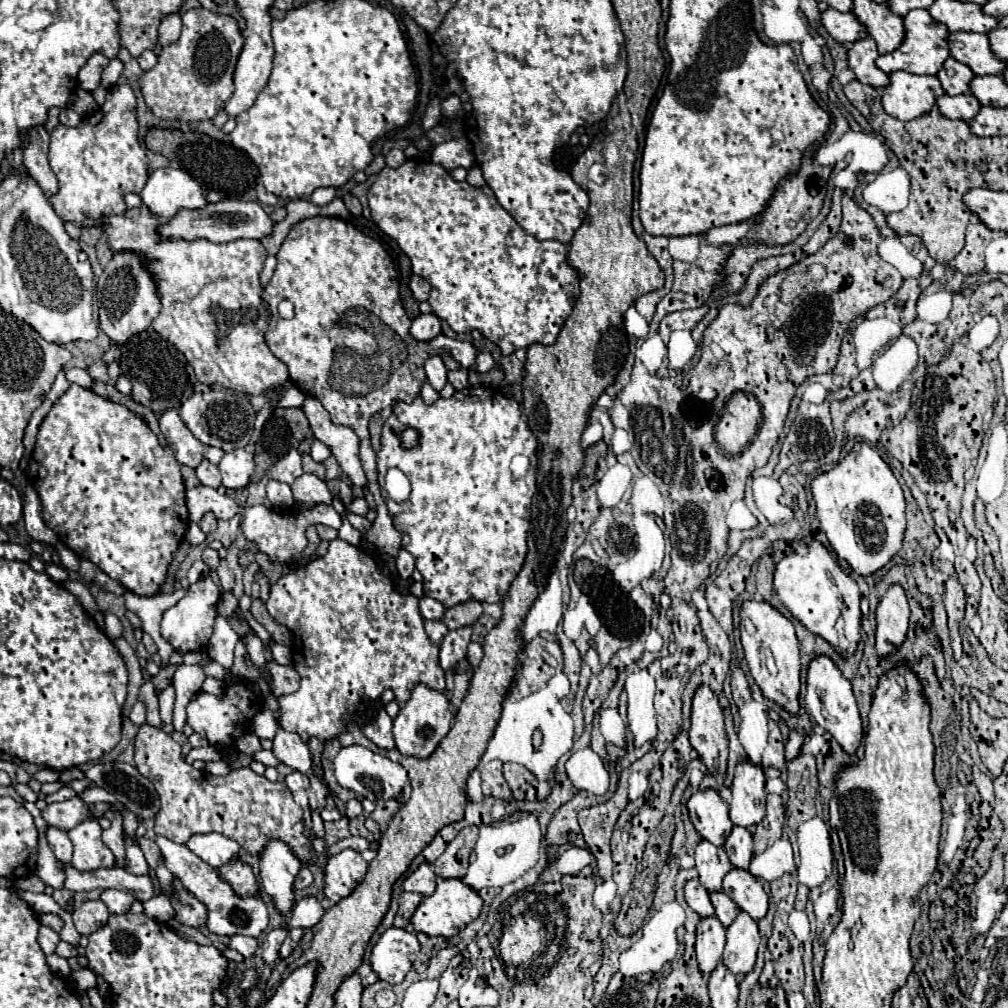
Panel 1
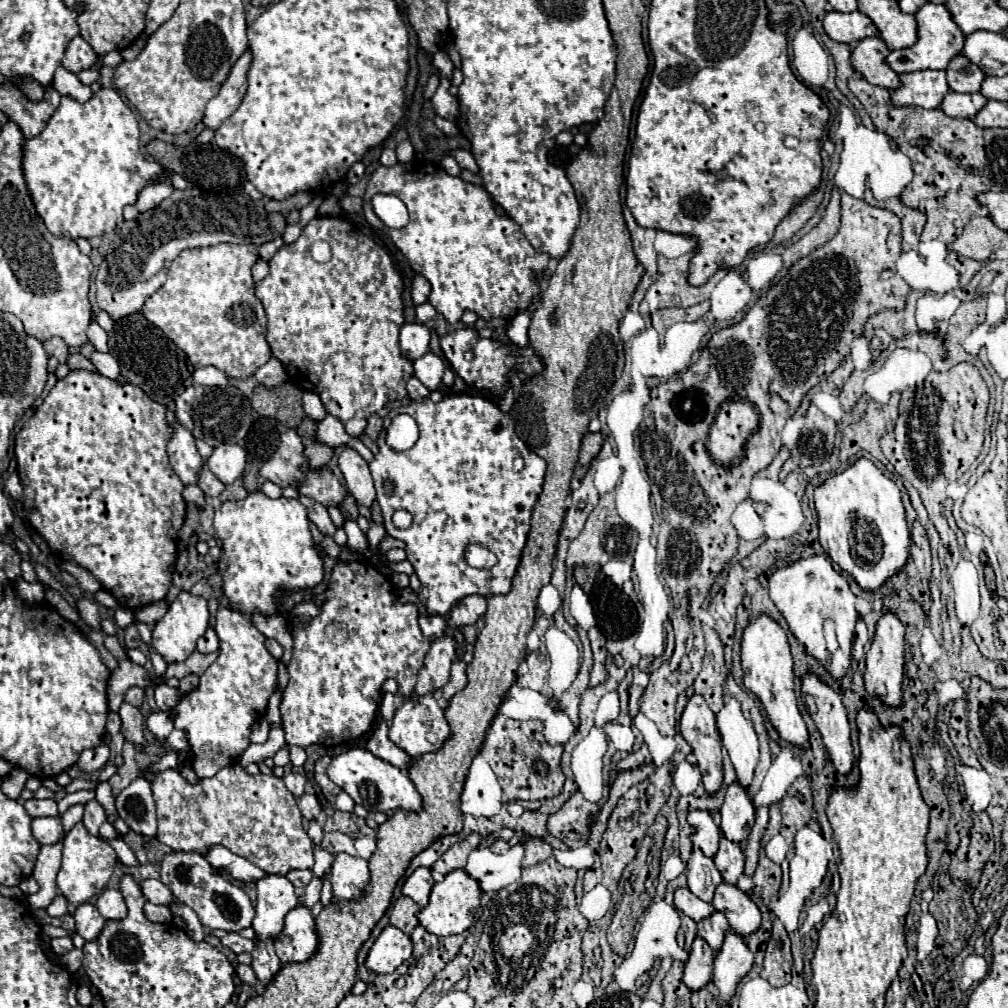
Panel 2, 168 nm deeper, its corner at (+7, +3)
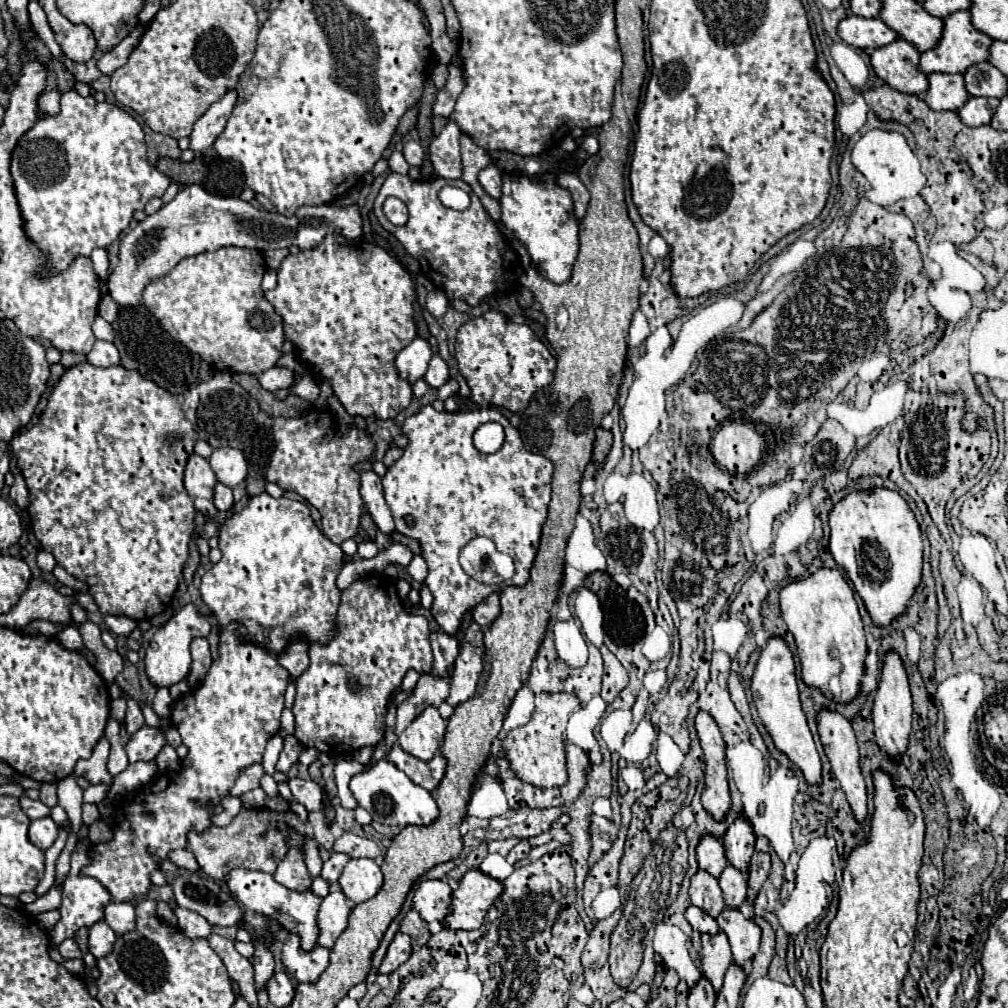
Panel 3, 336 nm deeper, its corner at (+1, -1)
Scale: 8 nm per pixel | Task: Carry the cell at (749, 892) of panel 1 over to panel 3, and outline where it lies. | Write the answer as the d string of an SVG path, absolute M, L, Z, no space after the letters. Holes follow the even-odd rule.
M724 908L722 914L716 918L720 930L728 936L732 948L732 964L746 966L760 946L760 928L754 920L748 920L740 914L740 910Z

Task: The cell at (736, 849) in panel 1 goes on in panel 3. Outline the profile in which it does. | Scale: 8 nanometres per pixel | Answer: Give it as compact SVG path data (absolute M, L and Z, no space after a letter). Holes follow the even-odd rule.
M728 864L718 882L724 894L724 904L728 908L740 908L746 900L746 874Z

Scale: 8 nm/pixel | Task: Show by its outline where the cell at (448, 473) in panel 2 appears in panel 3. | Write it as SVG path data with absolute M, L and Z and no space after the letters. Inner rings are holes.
M424 406L418 414L406 418L404 422L404 434L408 436L410 444L404 448L402 458L388 468L388 474L384 476L384 496L388 502L388 508L392 510L392 518L396 522L396 530L416 538L422 544L422 556L428 564L428 576L424 584L430 588L434 596L432 614L440 628L454 636L460 628L460 620L466 610L474 608L486 596L492 592L498 592L498 586L486 586L482 582L472 580L460 566L458 554L460 550L476 536L490 538L500 552L506 552L514 558L516 574L512 578L514 586L524 586L532 562L536 558L536 550L540 544L542 524L548 514L550 504L550 482L552 482L552 464L540 454L532 454L524 448L518 430L494 408L472 408L462 412L436 412L432 406ZM484 422L498 422L504 426L506 442L504 446L494 454L482 454L472 444L474 430ZM406 516L412 516L414 524L406 524Z

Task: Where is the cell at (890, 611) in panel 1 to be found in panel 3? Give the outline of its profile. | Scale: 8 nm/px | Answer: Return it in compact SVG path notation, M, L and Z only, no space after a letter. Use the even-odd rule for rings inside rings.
M888 652L884 658L884 668L882 668L882 678L876 690L874 698L874 708L872 708L872 720L874 720L874 738L876 744L882 748L882 752L894 760L900 760L906 754L908 746L908 736L912 730L912 698L910 698L910 688L908 688L908 676L902 666L902 660L898 654Z

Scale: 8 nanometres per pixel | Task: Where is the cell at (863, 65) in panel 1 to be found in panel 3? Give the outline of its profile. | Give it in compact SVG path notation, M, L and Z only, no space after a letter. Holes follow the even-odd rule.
M902 38L888 46L876 48L870 56L876 76L894 90L906 94L922 94L928 88L928 76L918 72L918 60L920 52Z

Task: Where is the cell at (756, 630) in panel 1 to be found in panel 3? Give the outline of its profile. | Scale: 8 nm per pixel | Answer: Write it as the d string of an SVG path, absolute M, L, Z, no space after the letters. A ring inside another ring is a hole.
M770 638L766 648L760 654L760 660L756 664L754 676L752 676L752 700L754 706L758 710L758 716L764 724L764 728L768 730L768 734L772 736L774 746L784 752L796 768L802 770L806 784L820 784L820 756L816 752L806 716L802 712L800 706L800 696L798 696L798 686L796 686L796 668L794 668L794 660L792 660L792 652L788 650L786 642L782 638Z

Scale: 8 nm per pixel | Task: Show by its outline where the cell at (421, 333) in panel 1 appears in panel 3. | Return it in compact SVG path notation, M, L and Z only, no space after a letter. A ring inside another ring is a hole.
M414 338L406 348L402 348L402 352L398 352L394 368L402 380L414 384L426 374L430 358L432 358L430 344L424 338Z

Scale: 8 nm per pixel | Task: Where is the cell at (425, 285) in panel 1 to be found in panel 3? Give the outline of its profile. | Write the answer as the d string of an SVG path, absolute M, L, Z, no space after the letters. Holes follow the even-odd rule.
M432 290L426 296L426 308L434 318L442 318L446 314L448 306L450 306L450 302L448 302L448 298L446 298L446 294L442 290Z

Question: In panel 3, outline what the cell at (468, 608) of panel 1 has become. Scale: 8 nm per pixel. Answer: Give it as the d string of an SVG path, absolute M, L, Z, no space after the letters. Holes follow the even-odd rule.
M490 594L484 602L480 602L476 608L474 608L474 620L480 624L480 626L488 626L492 624L500 614L500 600L498 600L498 594Z

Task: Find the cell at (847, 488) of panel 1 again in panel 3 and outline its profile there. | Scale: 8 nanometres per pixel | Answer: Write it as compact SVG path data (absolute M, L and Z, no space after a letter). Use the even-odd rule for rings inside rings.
M876 488L870 492L852 492L840 500L830 512L830 554L836 564L840 564L848 578L852 580L856 592L860 594L872 622L876 626L890 626L890 622L902 616L908 606L914 590L920 584L922 576L922 538L920 526L908 508L906 500L888 488Z

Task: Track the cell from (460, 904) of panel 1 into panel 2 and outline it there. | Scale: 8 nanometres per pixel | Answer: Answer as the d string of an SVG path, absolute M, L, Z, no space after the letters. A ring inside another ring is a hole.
M452 870L442 882L432 886L428 904L418 912L418 922L422 928L436 936L450 936L468 930L474 922L474 914L480 908L480 886L464 870Z

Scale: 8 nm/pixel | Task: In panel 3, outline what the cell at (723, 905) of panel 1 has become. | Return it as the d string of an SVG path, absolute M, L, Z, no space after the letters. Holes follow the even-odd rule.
M720 932L716 936L702 934L702 976L710 980L714 992L720 992L726 968L732 964L730 944L726 934Z

